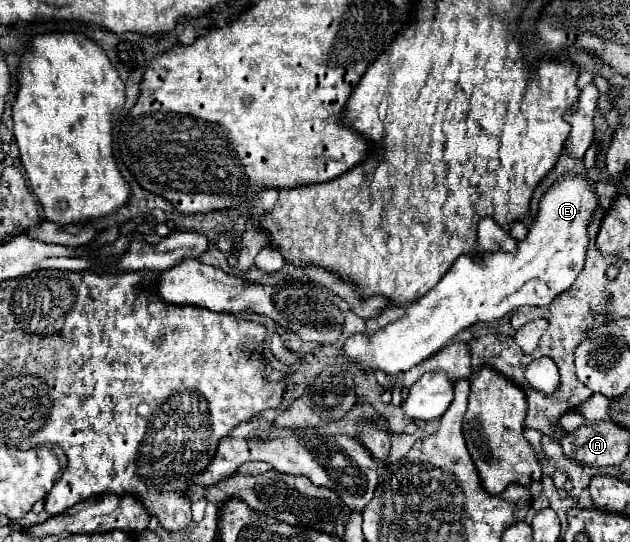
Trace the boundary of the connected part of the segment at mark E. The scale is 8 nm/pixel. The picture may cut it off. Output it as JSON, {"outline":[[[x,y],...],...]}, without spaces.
{"outline":[[[576,174],[562,176],[540,200],[538,218],[528,228],[526,240],[518,244],[516,254],[484,252],[482,262],[460,256],[426,296],[406,308],[400,320],[386,324],[374,334],[352,334],[342,346],[342,356],[364,372],[408,372],[476,322],[494,322],[526,304],[548,306],[558,294],[570,288],[584,266],[588,248],[586,228],[594,208],[596,194],[592,182]]]}

